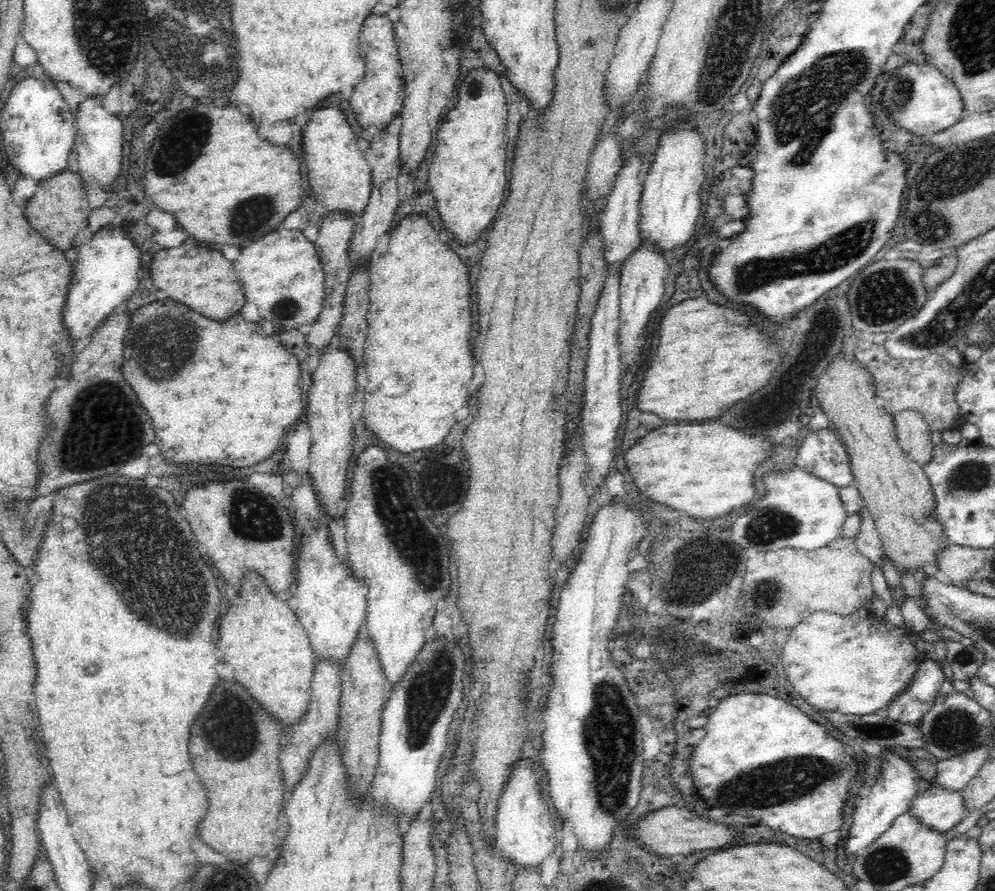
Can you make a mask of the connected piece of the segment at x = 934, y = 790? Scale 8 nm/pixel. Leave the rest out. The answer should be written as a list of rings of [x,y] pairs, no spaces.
[[[930,785],[914,798],[910,811],[922,822],[940,832],[960,824],[968,815],[968,807],[962,790]]]

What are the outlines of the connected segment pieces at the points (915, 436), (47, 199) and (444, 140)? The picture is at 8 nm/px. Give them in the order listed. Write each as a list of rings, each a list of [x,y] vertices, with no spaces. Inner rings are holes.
[[[903,410],[894,414],[897,438],[902,450],[919,465],[934,460],[934,444],[931,442],[930,425],[915,410]]]
[[[70,169],[64,170],[53,178],[48,178],[38,185],[38,189],[25,206],[25,216],[32,228],[58,250],[70,250],[74,238],[80,230],[89,224],[89,200],[87,190],[80,174]]]
[[[472,70],[460,84],[460,96],[452,110],[444,114],[437,132],[434,134],[434,146],[432,147],[433,160],[429,164],[428,187],[436,199],[438,214],[446,226],[446,230],[452,232],[452,238],[460,246],[474,244],[482,232],[495,222],[499,210],[504,202],[504,192],[508,187],[506,178],[506,117],[507,107],[504,99],[504,91],[500,86],[500,79],[491,70]]]

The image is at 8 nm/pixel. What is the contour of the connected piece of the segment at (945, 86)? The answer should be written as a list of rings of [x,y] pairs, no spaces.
[[[904,66],[896,76],[890,78],[888,86],[884,88],[884,102],[890,108],[892,116],[900,124],[900,128],[920,136],[930,136],[944,132],[950,126],[960,122],[966,114],[964,110],[964,99],[960,95],[956,83],[946,76],[942,76],[940,71],[934,66]]]

